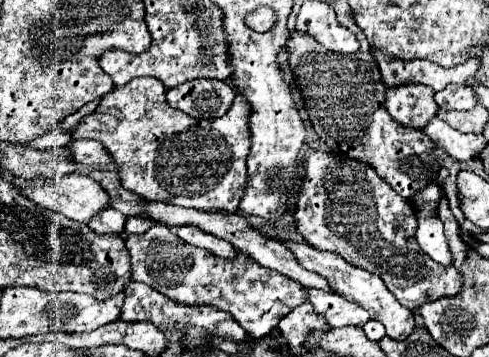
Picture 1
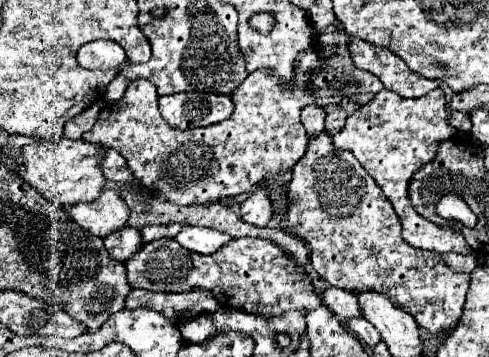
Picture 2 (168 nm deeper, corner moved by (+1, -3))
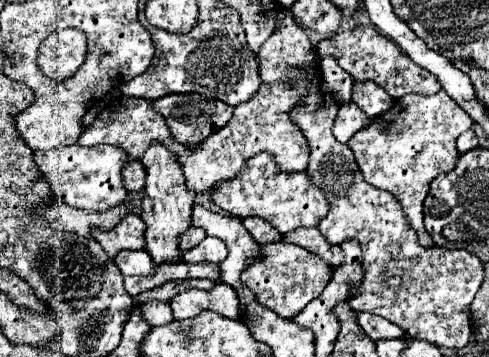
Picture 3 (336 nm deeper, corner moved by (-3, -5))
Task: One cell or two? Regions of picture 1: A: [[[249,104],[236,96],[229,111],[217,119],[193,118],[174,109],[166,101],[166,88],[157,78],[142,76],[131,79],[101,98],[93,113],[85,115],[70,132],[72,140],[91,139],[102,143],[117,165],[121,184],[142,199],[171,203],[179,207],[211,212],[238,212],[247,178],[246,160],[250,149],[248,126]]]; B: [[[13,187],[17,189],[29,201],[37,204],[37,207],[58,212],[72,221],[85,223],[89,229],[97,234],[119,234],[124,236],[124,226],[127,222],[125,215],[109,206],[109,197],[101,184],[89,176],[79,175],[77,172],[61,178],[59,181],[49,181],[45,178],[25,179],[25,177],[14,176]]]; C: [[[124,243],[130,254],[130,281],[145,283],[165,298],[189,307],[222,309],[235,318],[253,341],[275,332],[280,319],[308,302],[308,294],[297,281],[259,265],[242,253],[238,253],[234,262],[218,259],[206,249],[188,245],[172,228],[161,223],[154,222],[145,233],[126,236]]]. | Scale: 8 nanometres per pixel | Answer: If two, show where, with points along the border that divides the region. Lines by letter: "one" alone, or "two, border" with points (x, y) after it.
A: one
B: two, border (108, 206), (105, 206), (85, 223)
C: one

